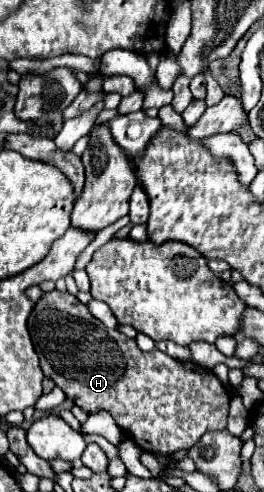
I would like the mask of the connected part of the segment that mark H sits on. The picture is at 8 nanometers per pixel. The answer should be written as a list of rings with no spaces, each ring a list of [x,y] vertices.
[[[58,290],[46,292],[34,306],[28,318],[28,328],[34,348],[40,356],[44,376],[54,380],[54,384],[66,394],[66,398],[74,400],[74,404],[80,406],[86,414],[96,414],[100,410],[110,412],[120,430],[124,430],[142,452],[172,456],[178,450],[192,448],[192,444],[196,444],[196,440],[200,440],[200,436],[204,436],[208,430],[226,428],[230,396],[212,370],[202,368],[194,362],[174,360],[160,350],[144,354],[136,346],[136,340],[126,338],[118,330],[110,330],[102,322],[98,322],[88,312],[86,304],[82,304],[76,296]]]

